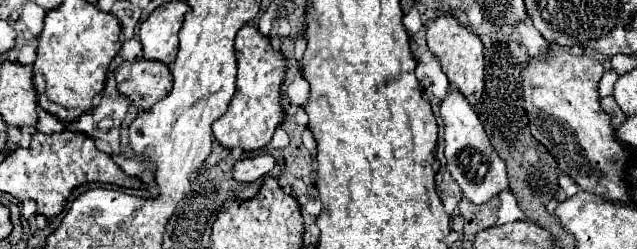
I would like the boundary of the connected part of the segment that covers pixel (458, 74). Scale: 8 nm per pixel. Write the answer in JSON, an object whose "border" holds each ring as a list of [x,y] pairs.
{"border":[[[440,16],[436,20],[430,20],[426,40],[428,40],[430,52],[440,60],[450,86],[454,86],[474,106],[480,100],[480,94],[484,90],[484,68],[486,68],[484,66],[484,46],[480,38],[472,34],[468,28],[460,26],[456,18]]]}

